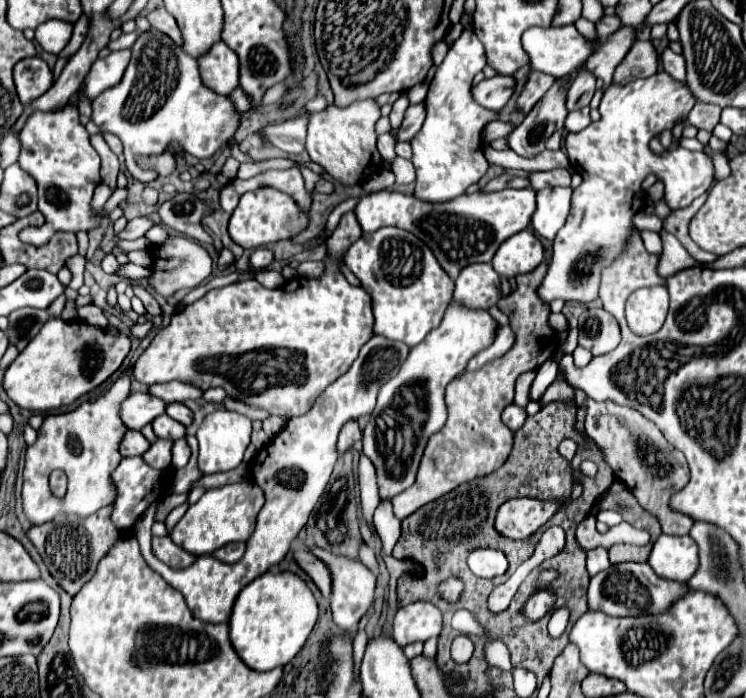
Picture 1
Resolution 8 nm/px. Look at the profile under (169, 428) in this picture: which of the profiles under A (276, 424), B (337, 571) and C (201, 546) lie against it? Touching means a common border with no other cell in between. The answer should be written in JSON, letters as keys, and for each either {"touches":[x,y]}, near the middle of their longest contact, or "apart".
{"A":"apart","B":"apart","C":"apart"}

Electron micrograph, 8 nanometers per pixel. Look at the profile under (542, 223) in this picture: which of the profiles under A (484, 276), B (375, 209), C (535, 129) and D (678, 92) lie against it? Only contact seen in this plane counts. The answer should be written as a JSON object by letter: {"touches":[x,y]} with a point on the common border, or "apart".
{"A":"apart","B":{"touches":[534,209]},"C":"apart","D":{"touches":[567,216]}}

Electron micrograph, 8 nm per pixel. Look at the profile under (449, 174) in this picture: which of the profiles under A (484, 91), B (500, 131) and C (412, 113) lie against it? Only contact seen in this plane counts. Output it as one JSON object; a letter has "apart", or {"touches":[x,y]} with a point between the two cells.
{"A":{"touches":[479,104]},"B":{"touches":[484,129]},"C":{"touches":[423,122]}}

